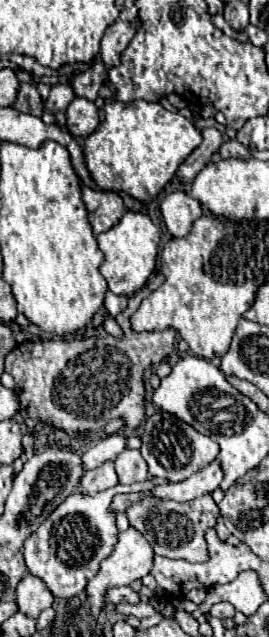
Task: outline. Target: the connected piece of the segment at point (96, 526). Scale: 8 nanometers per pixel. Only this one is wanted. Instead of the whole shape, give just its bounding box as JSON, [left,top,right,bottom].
[24,478,162,598]

